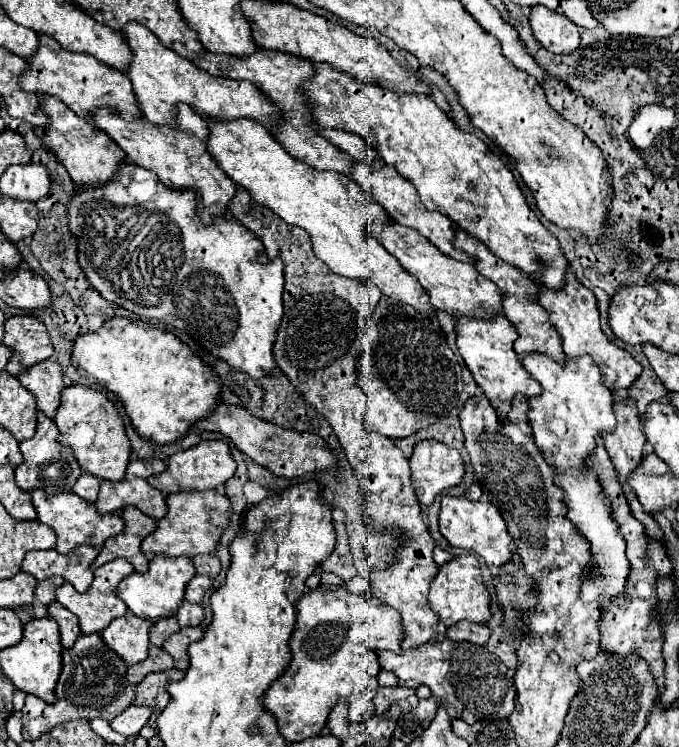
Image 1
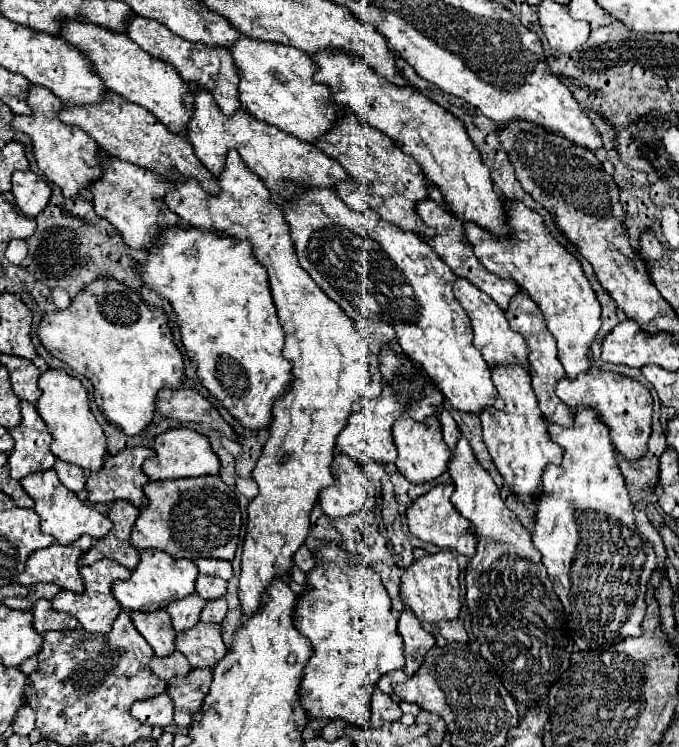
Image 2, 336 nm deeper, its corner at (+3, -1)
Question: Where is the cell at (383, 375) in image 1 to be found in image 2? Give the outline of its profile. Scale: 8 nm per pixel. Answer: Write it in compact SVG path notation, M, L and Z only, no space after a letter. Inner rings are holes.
M384 351L384 355L380 357L380 373L382 373L380 397L368 401L360 411L354 411L348 419L346 429L336 439L336 447L340 449L340 453L352 457L360 465L366 465L368 461L394 463L396 445L392 439L392 425L396 417L406 413L416 421L424 421L426 417L434 415L438 411L438 405L444 401L436 385L424 373L418 373L412 365L412 359L406 355L398 359L392 351Z

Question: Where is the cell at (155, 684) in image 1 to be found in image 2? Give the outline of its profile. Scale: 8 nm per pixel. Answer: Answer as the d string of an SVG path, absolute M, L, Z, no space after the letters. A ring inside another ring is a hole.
M192 669L188 675L174 677L168 681L166 691L176 705L174 723L178 727L188 727L192 723L192 713L200 711L210 683L212 669Z

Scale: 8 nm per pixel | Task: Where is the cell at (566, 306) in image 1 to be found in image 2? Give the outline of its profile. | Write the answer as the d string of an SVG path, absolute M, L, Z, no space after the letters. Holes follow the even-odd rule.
M590 369L580 379L562 379L556 385L556 395L564 405L568 405L572 411L578 407L590 407L596 411L598 419L608 425L612 445L616 453L626 457L628 461L638 461L648 451L648 437L650 437L650 421L652 421L652 397L644 385L638 381L608 373L600 369Z

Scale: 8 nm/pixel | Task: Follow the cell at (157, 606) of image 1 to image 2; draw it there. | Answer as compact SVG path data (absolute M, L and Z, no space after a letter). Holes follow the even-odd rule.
M144 549L140 553L138 567L132 571L132 577L128 581L116 581L112 585L112 593L122 609L156 611L156 609L164 609L170 601L192 595L196 577L198 577L198 569L190 559L174 559L160 549Z

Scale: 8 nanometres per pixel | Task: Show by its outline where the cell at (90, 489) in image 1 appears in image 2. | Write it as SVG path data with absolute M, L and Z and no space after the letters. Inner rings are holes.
M56 461L54 463L54 469L60 477L60 481L74 493L80 493L86 485L86 471L82 467L76 467L72 463L64 463L64 461Z

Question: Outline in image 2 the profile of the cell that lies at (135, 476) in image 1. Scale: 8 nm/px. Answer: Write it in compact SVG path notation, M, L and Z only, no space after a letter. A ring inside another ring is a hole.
M126 447L118 451L116 455L110 455L104 461L104 467L100 471L92 471L86 481L86 491L88 491L88 501L92 503L114 503L118 499L126 499L138 509L144 509L148 505L146 495L142 487L148 483L148 477L142 471L142 463L150 459L154 451L150 447Z

